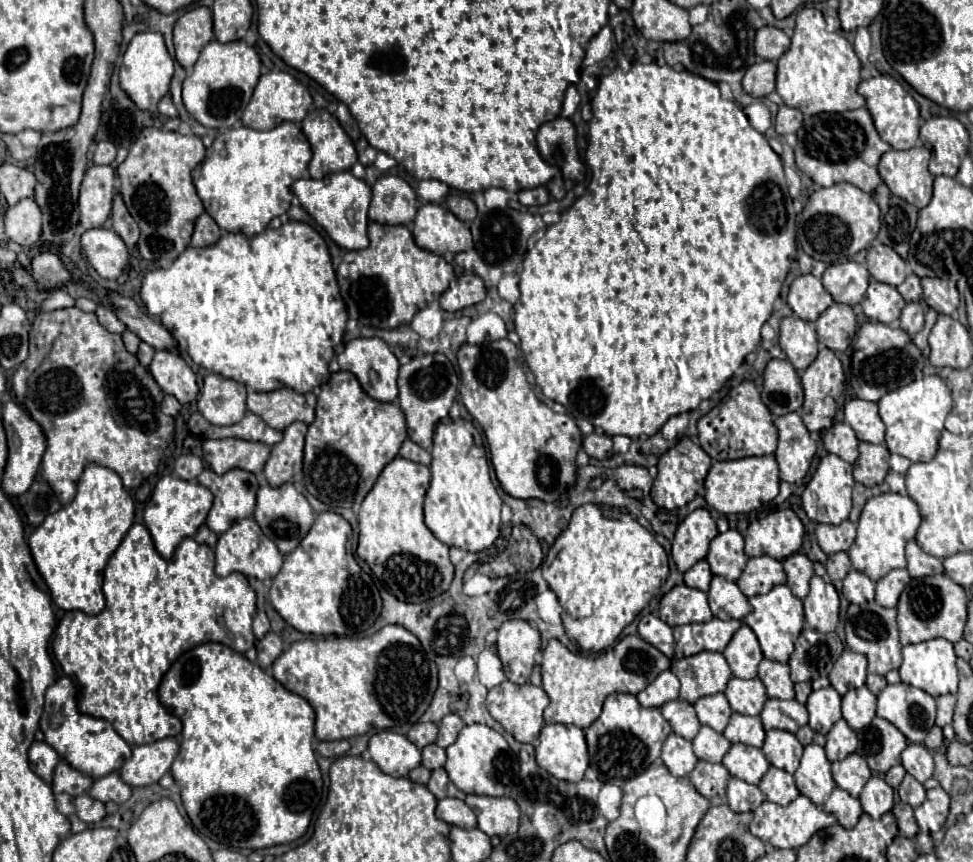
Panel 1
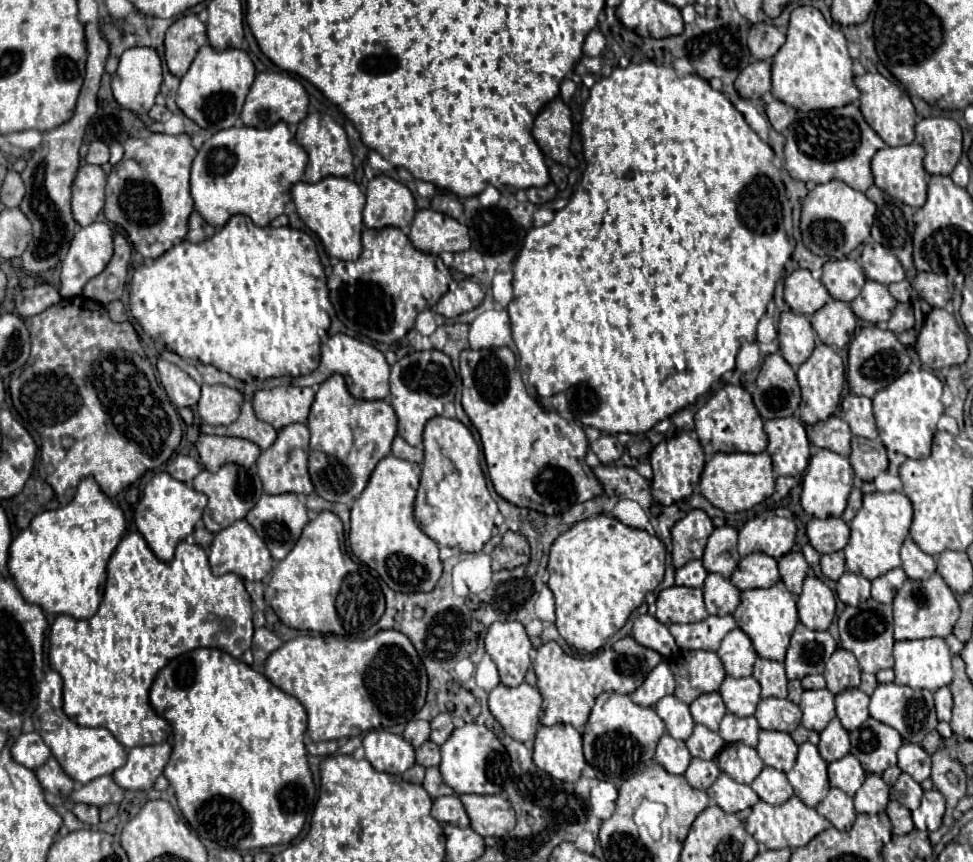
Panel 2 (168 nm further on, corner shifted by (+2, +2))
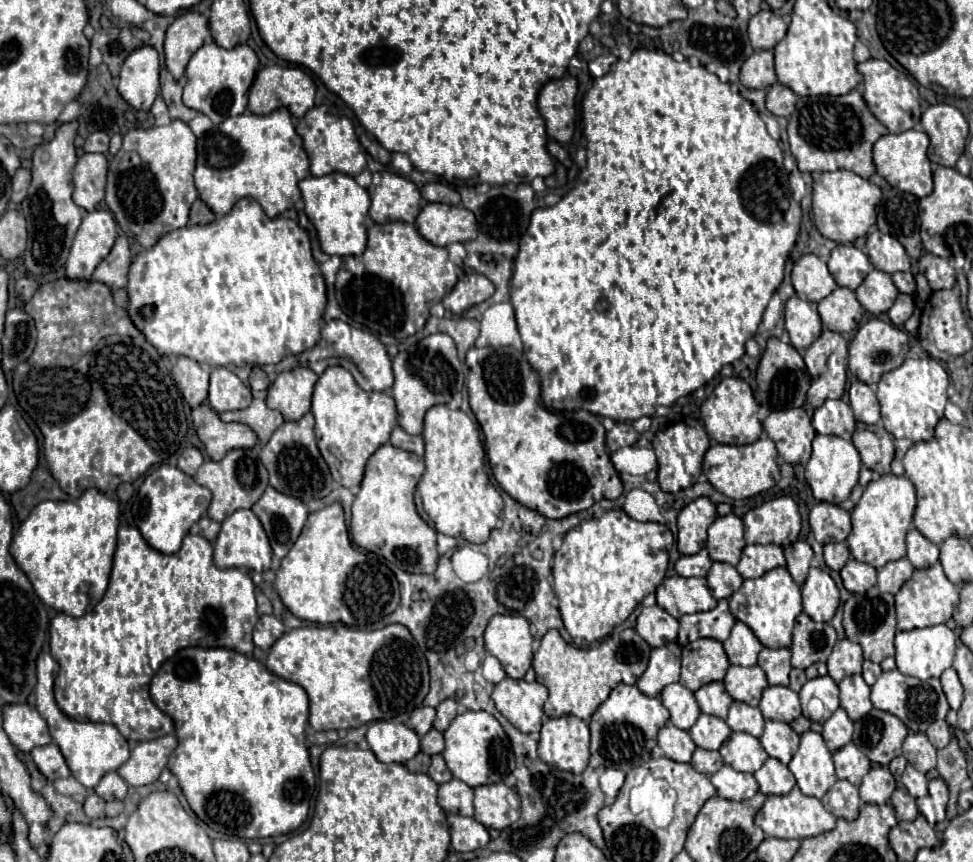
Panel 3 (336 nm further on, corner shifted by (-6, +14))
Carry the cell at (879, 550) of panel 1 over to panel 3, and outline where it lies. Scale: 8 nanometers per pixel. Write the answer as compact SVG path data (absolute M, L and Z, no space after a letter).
M892 473L882 475L876 481L870 481L864 489L864 495L852 509L852 533L846 543L856 561L868 563L876 569L884 567L890 561L902 559L906 555L906 533L912 525L912 515L916 507L914 485L906 477L896 477Z

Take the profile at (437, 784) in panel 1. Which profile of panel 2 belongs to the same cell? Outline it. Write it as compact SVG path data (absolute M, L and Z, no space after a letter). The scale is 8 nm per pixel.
M428 767L426 769L426 779L424 779L422 785L424 785L424 789L428 791L428 795L432 799L442 797L442 795L456 795L456 791L442 781L442 775L440 775L438 767Z

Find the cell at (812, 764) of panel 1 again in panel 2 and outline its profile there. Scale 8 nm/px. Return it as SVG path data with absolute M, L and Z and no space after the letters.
M808 741L800 745L796 763L788 773L788 781L794 787L796 797L800 797L808 807L818 807L830 791L826 765L828 763L822 759L816 745Z

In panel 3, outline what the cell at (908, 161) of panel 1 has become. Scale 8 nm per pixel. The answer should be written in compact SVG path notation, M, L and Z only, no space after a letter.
M904 131L898 135L882 135L874 143L874 165L876 173L884 177L892 187L912 193L916 197L926 197L932 193L932 169L928 159L928 135L924 131Z

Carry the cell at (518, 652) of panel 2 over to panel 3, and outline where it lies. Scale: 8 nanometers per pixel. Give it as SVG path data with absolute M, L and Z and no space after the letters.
M494 615L488 621L488 627L484 631L484 647L490 655L494 655L500 665L504 667L506 675L512 679L524 679L524 673L532 665L532 635L530 635L530 623L524 617L518 615Z

